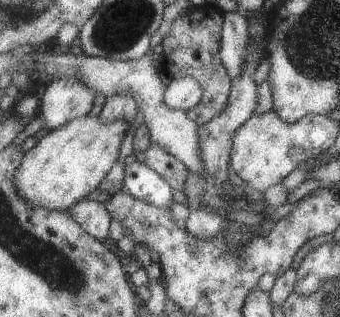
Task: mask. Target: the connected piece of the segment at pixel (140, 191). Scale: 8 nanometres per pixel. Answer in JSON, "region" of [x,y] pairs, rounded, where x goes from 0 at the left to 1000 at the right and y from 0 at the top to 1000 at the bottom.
{"region":[[[397,508],[368,527],[365,596],[403,628],[471,656],[497,656],[509,640],[506,584],[426,508]]]}

